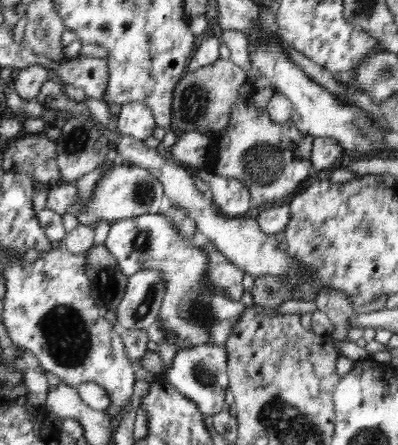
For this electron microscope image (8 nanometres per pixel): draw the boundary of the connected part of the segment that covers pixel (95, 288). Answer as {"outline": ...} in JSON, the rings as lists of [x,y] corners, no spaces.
{"outline":[[[106,244],[93,246],[88,250],[85,268],[97,308],[102,311],[116,311],[116,306],[126,292],[129,277],[119,270],[116,258],[108,253]]]}

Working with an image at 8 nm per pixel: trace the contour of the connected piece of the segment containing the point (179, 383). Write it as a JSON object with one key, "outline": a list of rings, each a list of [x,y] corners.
{"outline":[[[204,344],[204,346],[192,346],[192,348],[177,350],[172,364],[165,368],[163,377],[186,398],[194,401],[206,418],[227,408],[224,397],[225,389],[229,386],[229,378],[225,346]]]}

